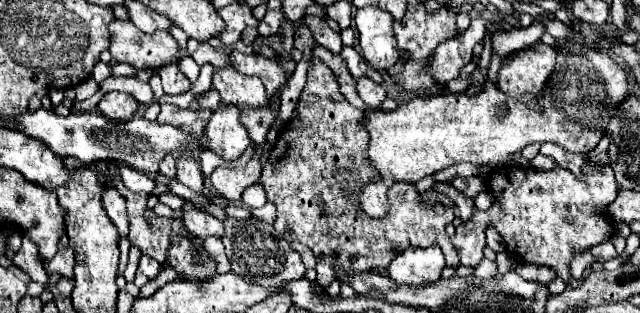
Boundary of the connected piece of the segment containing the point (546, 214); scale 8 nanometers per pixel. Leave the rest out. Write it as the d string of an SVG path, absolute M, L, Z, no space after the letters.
M604 166L604 170L590 168L590 172L586 172L586 182L576 180L574 174L564 168L554 168L548 172L530 168L502 168L490 174L486 186L494 198L492 206L486 212L474 208L472 218L464 222L452 238L460 264L464 266L478 266L486 246L486 228L492 226L506 242L506 250L512 258L536 266L548 266L564 282L568 282L572 278L570 262L574 254L590 250L606 236L614 234L614 222L604 216L604 208L608 208L618 192L614 170L610 166Z

